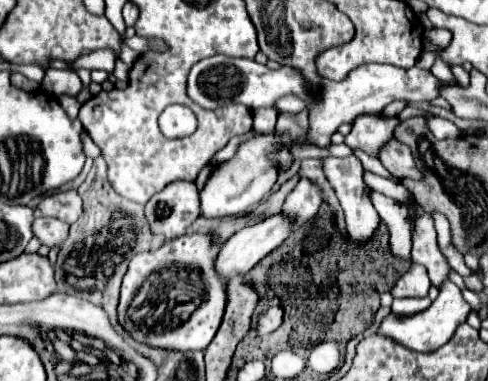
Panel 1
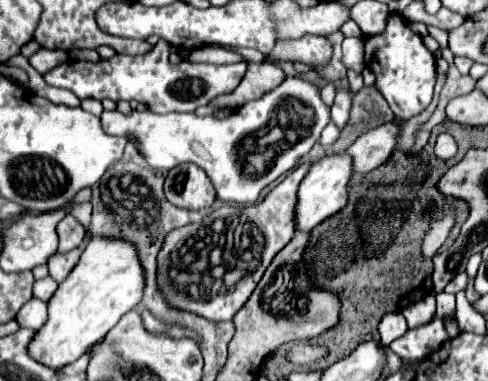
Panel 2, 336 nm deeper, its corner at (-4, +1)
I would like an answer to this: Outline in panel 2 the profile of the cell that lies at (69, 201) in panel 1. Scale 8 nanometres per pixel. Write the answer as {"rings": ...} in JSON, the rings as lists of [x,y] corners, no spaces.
{"rings":[[[70,213],[58,223],[56,231],[58,231],[58,237],[60,237],[58,251],[62,251],[62,253],[68,251],[68,249],[72,249],[72,247],[76,247],[76,245],[80,245],[82,239],[84,239],[84,233],[86,233],[84,227]]]}

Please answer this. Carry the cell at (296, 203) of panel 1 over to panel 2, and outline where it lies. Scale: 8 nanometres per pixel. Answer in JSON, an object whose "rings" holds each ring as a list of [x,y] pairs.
{"rings":[[[388,123],[358,137],[348,149],[354,173],[366,175],[372,169],[380,167],[382,163],[386,163],[396,143],[396,135],[398,135],[396,123]]]}

